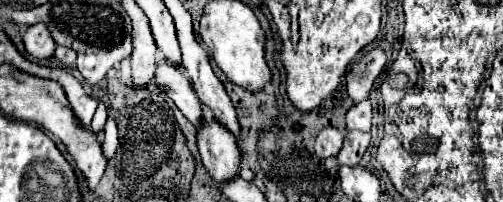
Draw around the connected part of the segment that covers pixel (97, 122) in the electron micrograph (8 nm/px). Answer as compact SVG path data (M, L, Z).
M99 100L97 110L93 116L91 123L91 127L95 132L104 131L104 126L108 116L107 111L108 111L107 104L102 100Z

